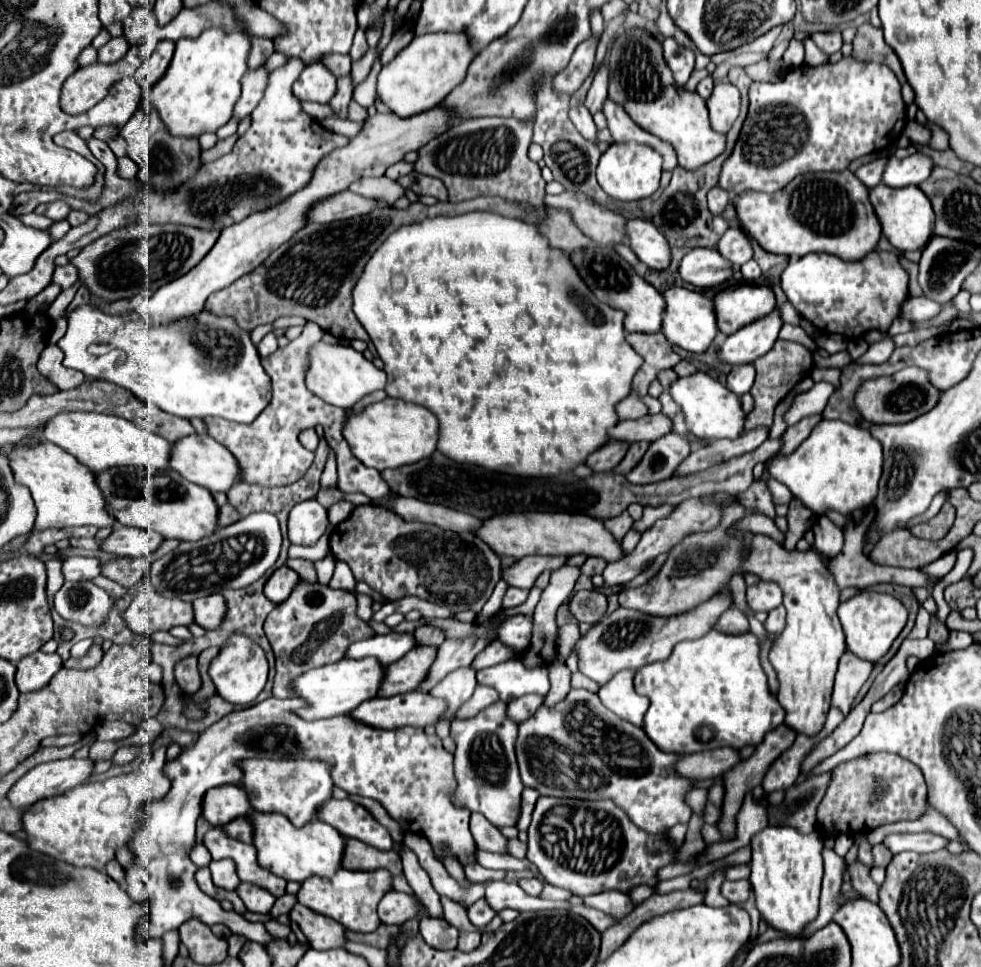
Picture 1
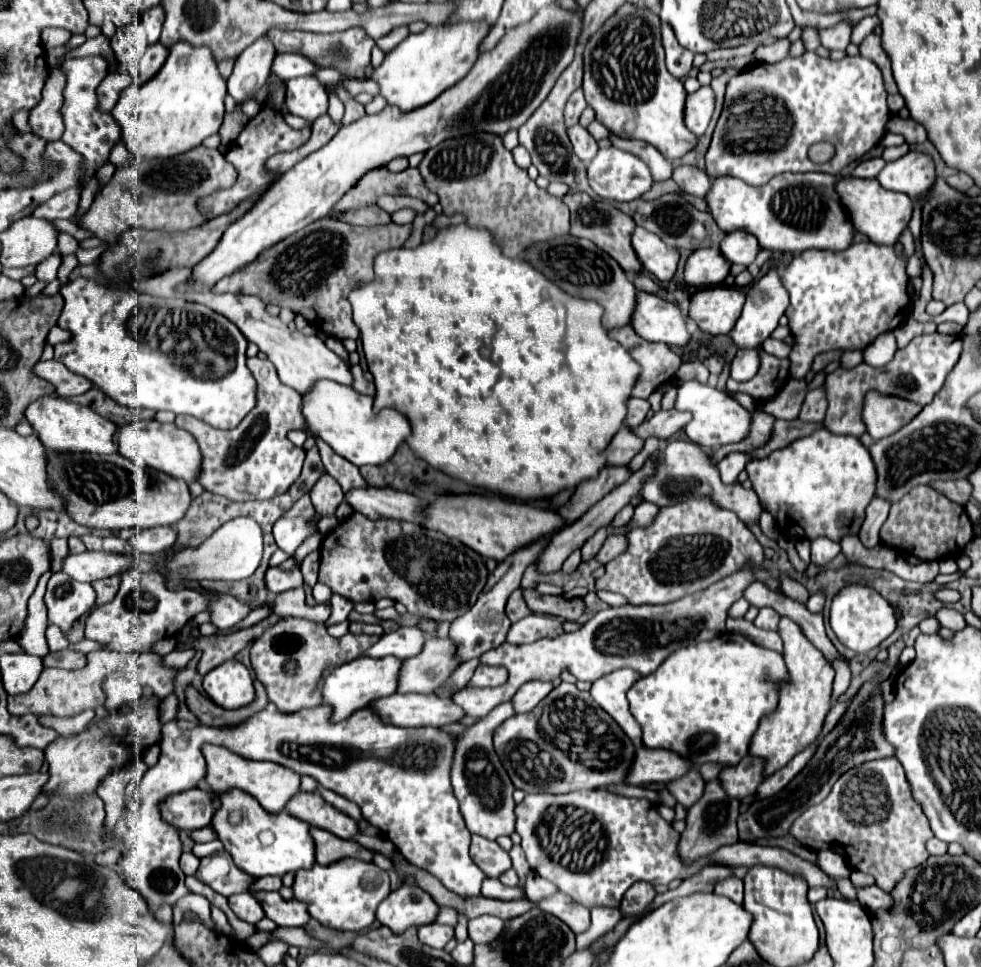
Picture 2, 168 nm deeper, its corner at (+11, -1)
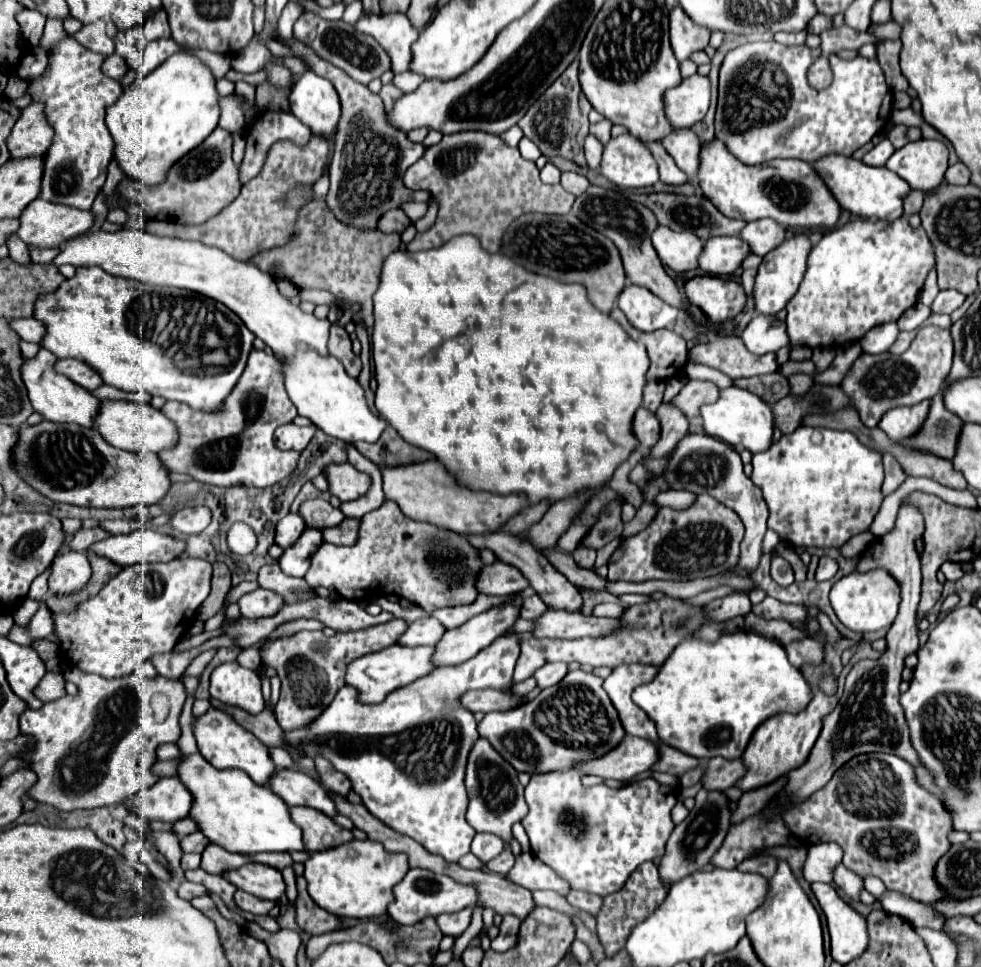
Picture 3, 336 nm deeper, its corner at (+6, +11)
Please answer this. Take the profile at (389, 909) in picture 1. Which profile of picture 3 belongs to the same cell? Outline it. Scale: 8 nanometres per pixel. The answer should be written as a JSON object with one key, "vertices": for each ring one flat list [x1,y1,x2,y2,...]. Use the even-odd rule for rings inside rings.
{"vertices":[[409,870,405,878,393,888,395,902,389,904,389,916,397,924,415,924,421,922,425,916,439,916,445,912,459,912,467,906,473,906,473,900,477,894,473,888,465,888,465,884,457,884,455,880,449,880,449,876,437,876,435,872,425,870]]}

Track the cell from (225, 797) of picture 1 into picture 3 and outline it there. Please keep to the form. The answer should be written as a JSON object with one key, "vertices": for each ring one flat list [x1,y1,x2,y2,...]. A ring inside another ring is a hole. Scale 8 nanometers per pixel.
{"vertices":[[177,776,159,778,151,788,131,796,125,806,139,814,143,820,161,820,173,824,189,816,193,794,181,780,177,780]]}

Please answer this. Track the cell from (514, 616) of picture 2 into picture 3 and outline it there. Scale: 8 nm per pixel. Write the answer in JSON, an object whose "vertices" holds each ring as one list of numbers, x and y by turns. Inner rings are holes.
{"vertices":[[531,596,531,598,525,598,523,600,523,606,521,606,521,618,525,620,533,620,537,618,541,612,545,612,545,602,539,598,539,596]]}

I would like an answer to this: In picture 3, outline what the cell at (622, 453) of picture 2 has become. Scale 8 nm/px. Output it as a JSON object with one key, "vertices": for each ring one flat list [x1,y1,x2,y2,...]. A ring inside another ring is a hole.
{"vertices":[[639,408,633,418,633,434,641,450,649,452,659,440,659,420,655,418,655,414,647,412,645,408]]}

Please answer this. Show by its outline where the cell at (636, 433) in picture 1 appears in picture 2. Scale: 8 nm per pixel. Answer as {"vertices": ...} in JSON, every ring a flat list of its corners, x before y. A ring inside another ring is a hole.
{"vertices":[[674,408,672,410,660,410,650,420,646,420,638,428,634,428,634,432,644,440,648,436,656,436,660,440,668,440,672,434,682,430,684,424,688,424,688,420,692,420,690,412,678,412]]}

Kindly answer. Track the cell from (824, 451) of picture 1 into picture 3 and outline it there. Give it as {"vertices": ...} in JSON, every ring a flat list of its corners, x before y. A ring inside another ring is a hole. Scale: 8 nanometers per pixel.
{"vertices":[[799,426,795,432,783,434,767,450,753,454,751,480,763,490,769,506,769,528,795,548,841,548,849,538,871,526,883,502,883,460,879,452,867,448,851,432,843,430]]}

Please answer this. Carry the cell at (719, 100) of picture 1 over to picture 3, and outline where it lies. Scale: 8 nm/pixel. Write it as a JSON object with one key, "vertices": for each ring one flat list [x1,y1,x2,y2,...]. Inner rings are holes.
{"vertices":[[705,76,685,78,677,88,665,92,665,110,675,128,691,128,707,114,711,100,711,82]]}

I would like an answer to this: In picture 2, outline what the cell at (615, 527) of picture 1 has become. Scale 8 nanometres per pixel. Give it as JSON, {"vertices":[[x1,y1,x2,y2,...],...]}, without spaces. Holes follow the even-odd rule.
{"vertices":[[600,528,588,542,584,542,584,546,582,546,582,562,588,562,590,558,594,558,598,554,598,550,602,548,606,536,608,536,606,528]]}

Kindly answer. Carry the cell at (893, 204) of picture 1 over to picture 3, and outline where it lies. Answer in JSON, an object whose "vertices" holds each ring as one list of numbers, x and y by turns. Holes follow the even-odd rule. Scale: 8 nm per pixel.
{"vertices":[[827,156,825,160,817,160,815,168,821,172,829,190,833,192,833,196,837,196,837,202,845,210,849,210,861,218,867,218,867,220,893,222,893,220,901,218,903,200,911,192,911,188,909,188,909,184,905,184,905,180,901,180,895,172,887,170,885,166,873,168,855,158]]}

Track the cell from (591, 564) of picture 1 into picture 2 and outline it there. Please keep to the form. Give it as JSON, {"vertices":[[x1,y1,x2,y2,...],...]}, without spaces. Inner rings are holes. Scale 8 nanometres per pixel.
{"vertices":[[608,536,608,540,604,542,602,550,596,554,596,558,602,564,608,564,610,560,614,560,616,556,620,556,624,550,628,548,628,538,626,536]]}

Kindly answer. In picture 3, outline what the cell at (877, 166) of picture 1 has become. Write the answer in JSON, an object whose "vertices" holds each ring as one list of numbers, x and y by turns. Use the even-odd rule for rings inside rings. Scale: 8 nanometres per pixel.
{"vertices":[[883,138,873,150,869,150,869,152,863,156,863,162,869,164,869,166,885,166,885,162,889,160,889,156,891,156,893,152,895,152,893,144,891,144,887,138]]}

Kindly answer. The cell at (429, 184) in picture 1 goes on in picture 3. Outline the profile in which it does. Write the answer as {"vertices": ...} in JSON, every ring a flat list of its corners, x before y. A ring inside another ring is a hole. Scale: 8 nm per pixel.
{"vertices":[[291,40,289,46,295,50,299,58,303,58,309,64,313,72,317,72,321,78,327,78,339,92,343,116,339,120,335,154,333,154,333,162,329,168,331,188,325,198,331,212,339,220,345,220,349,224,373,228,381,212,387,212,389,208,399,208,401,202,405,200,427,202,431,198,431,192,409,190,401,182,401,176,405,174,405,170,423,156,425,146,409,142,407,134,397,132,395,128,389,128,389,124,381,120,381,116,385,114,383,102,367,86,355,82,341,68,329,64,327,60,313,56,313,52,309,52,307,48,301,48,297,40]]}

